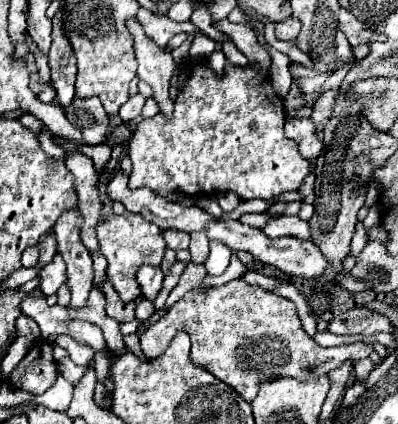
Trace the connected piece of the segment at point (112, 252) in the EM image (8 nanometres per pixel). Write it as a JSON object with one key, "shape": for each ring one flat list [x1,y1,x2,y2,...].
{"shape":[[125,212,121,216,107,216,103,222,97,226,97,238,99,238,99,250,107,258,107,278,115,286,117,294,121,296,123,302,135,300,141,296,141,288,135,280,135,272,139,270,139,264,155,264,159,266,165,254,165,240,161,236,161,230,143,220,143,216,135,216,133,212]]}

